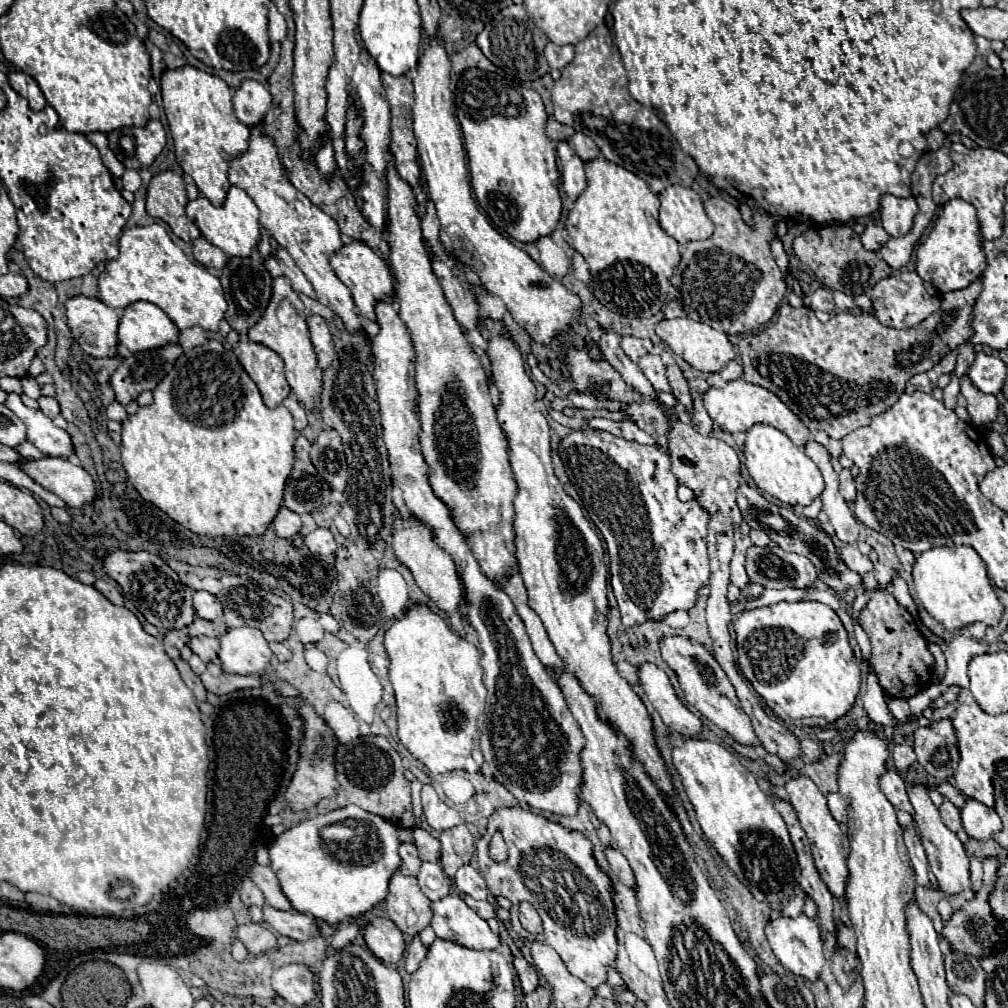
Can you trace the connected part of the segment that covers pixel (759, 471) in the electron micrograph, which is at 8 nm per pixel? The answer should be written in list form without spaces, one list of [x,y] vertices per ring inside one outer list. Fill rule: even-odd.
[[[753,425],[747,431],[743,455],[745,455],[747,471],[755,481],[755,485],[763,493],[773,495],[787,505],[793,505],[793,507],[811,505],[825,489],[819,467],[803,453],[801,447],[793,445],[793,441],[785,433],[781,433],[771,425]]]

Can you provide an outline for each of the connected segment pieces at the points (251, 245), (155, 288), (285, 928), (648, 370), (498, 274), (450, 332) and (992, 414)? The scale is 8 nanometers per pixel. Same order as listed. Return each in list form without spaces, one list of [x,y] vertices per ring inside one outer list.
[[[231,185],[231,189],[227,191],[227,197],[225,197],[225,203],[221,207],[215,207],[209,203],[207,197],[199,195],[197,199],[189,201],[187,207],[185,207],[189,219],[199,227],[201,235],[217,245],[221,251],[225,251],[225,255],[229,257],[249,257],[251,251],[257,247],[261,235],[259,235],[259,209],[257,205],[253,203],[253,199],[239,187]]]
[[[161,225],[131,227],[121,233],[119,257],[109,261],[99,275],[99,297],[113,309],[123,309],[135,301],[149,301],[161,307],[179,331],[201,325],[205,331],[217,331],[225,315],[225,297],[219,277],[201,263],[193,263],[171,241]]]
[[[263,905],[263,913],[265,913],[265,921],[279,935],[291,937],[295,941],[307,941],[307,939],[315,937],[319,931],[315,921],[299,911],[277,911],[269,905]]]
[[[651,353],[643,355],[639,359],[639,367],[645,373],[645,377],[651,381],[655,391],[669,391],[669,383],[665,379],[665,365],[659,355],[651,355]]]
[[[433,37],[421,55],[417,75],[413,77],[413,131],[423,175],[429,185],[429,197],[435,203],[441,223],[439,241],[451,257],[455,257],[479,275],[489,293],[495,293],[503,299],[513,319],[521,323],[535,341],[549,345],[559,331],[569,331],[573,315],[581,311],[581,299],[573,295],[567,287],[563,287],[547,271],[543,271],[523,249],[519,249],[499,231],[495,231],[483,211],[477,207],[471,195],[461,131],[453,113],[449,71],[451,63],[445,45],[441,39]]]
[[[395,165],[387,169],[389,181],[389,247],[391,247],[391,271],[397,281],[395,295],[401,303],[399,317],[409,329],[411,341],[415,345],[415,381],[419,391],[419,417],[421,417],[421,449],[429,465],[429,483],[435,495],[453,511],[453,521],[459,531],[467,537],[471,551],[481,565],[483,573],[501,585],[503,575],[515,565],[515,533],[513,533],[513,499],[515,483],[507,455],[507,437],[497,423],[495,405],[489,395],[487,373],[481,367],[479,357],[473,353],[465,331],[453,317],[437,277],[433,275],[431,261],[421,235],[421,221],[415,215],[415,195],[413,189],[397,175]]]
[[[967,375],[961,381],[961,395],[967,399],[967,411],[969,411],[971,423],[975,427],[985,427],[997,419],[997,413],[999,413],[997,399],[993,395],[985,395],[985,393],[977,391],[969,383]]]

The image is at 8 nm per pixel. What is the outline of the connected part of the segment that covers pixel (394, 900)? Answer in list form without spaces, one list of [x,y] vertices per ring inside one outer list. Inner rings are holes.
[[[395,873],[389,881],[389,895],[385,899],[387,917],[399,927],[401,933],[417,935],[421,933],[433,919],[431,901],[419,889],[415,877],[407,877],[403,873]]]

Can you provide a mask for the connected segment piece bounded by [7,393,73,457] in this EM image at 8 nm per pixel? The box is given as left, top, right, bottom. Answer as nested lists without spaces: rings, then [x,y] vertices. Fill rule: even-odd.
[[[17,393],[7,395],[7,407],[27,425],[27,441],[51,457],[67,457],[73,453],[73,443],[67,431],[53,425],[41,409],[23,405]]]

